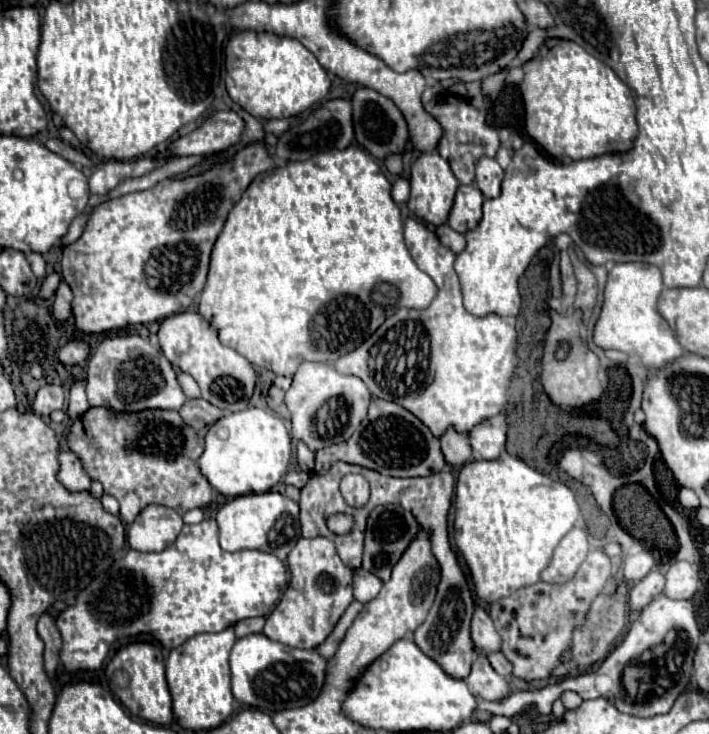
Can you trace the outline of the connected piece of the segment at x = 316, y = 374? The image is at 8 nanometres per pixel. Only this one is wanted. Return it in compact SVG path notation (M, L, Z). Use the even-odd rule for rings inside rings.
M304 363L298 367L294 381L290 385L290 389L286 391L286 407L292 413L292 437L296 441L306 443L312 451L318 451L326 445L324 439L320 439L314 433L314 417L318 413L318 409L332 397L342 397L346 399L346 403L352 405L352 427L358 429L360 421L366 417L368 407L370 405L372 396L368 391L368 387L364 385L364 381L360 381L354 375L342 375L338 373L334 367L326 365L326 363Z

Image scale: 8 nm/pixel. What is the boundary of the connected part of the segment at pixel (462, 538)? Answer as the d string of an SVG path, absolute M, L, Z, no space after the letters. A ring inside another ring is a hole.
M504 451L494 461L470 461L462 467L456 485L454 517L454 541L470 567L476 595L482 601L492 603L520 587L528 587L540 581L540 573L548 567L548 561L552 559L556 545L580 517L580 507L570 487L550 479L544 473L538 473L536 469L528 467L522 459Z

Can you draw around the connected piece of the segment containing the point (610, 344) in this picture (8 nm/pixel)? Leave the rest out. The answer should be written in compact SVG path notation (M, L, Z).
M616 263L608 271L602 311L594 325L594 343L602 349L618 349L628 355L638 355L648 369L664 367L668 361L680 357L684 349L680 347L670 325L656 309L662 289L664 285L656 265Z

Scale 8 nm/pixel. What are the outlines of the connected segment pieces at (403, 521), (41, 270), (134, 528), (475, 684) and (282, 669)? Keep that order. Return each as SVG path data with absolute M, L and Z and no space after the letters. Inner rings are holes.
M380 505L380 507L376 507L368 517L362 569L374 573L382 581L388 581L390 573L392 573L392 567L398 563L398 559L408 549L408 545L418 537L418 533L420 533L418 521L404 507L400 507L400 505Z
M28 253L28 261L32 265L32 273L38 277L38 279L44 279L46 277L46 261L40 253Z
M148 505L128 527L128 543L136 551L162 551L180 533L182 517L164 505Z
M478 655L472 663L472 671L466 677L466 683L470 687L470 691L478 697L478 699L490 699L490 701L500 701L504 697L508 697L508 683L504 677L500 677L486 655Z
M262 633L248 635L236 641L230 653L232 671L232 693L234 697L250 707L276 713L280 709L304 707L320 693L324 681L326 659L314 649L290 649L282 643L268 639Z

